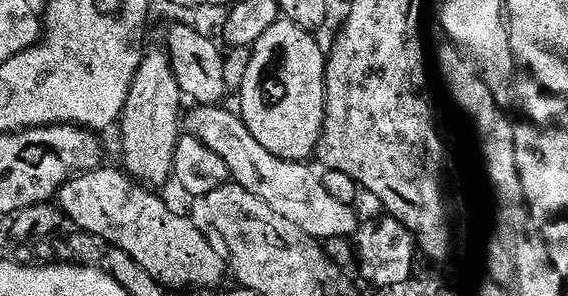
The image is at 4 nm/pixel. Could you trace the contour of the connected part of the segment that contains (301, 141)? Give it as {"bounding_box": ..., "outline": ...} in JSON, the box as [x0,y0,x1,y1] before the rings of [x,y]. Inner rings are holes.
{"bounding_box":[237,20,326,162],"outline":[[[279,20],[265,30],[253,42],[249,51],[245,70],[240,79],[242,87],[238,90],[237,113],[256,144],[268,148],[272,156],[280,156],[285,162],[300,162],[309,159],[315,151],[320,133],[320,103],[324,98],[324,77],[326,75],[326,57],[324,50],[318,47],[315,35],[296,24]]]}

